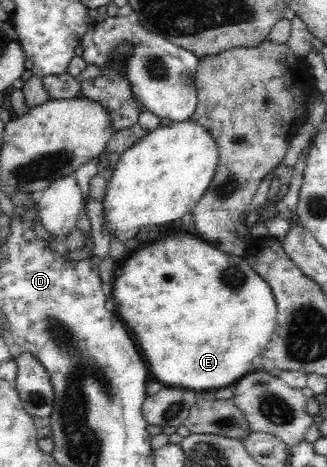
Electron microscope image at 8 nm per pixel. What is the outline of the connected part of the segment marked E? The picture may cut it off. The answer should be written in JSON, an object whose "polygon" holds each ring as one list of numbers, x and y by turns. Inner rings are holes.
{"polygon":[[172,232,140,246,120,263,112,298,124,324,130,324,134,340,146,356,151,379,162,385,189,388,200,393,235,385,252,368,252,359,262,354,276,326,277,304,266,279,246,260,230,256,216,246,186,234]]}

